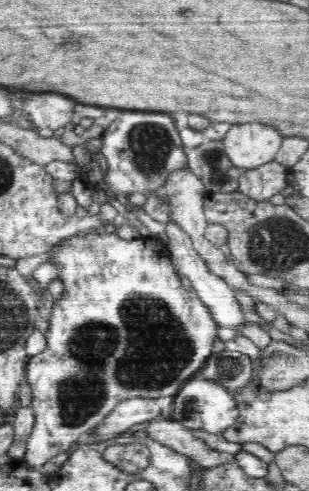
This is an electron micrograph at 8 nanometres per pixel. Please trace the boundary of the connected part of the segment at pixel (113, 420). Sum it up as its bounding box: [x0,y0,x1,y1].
[94,397,161,441]

